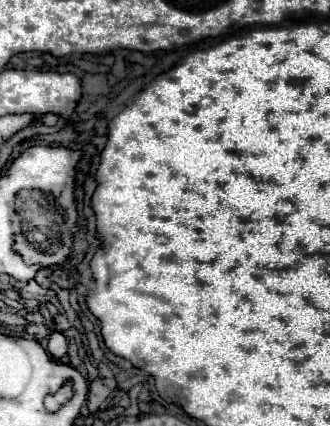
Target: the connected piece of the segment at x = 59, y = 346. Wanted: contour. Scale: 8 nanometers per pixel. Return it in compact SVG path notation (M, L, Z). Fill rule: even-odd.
M56 331L56 333L50 337L50 341L48 341L48 353L52 355L52 359L60 361L60 359L66 357L66 351L68 351L68 343L66 343L66 339L64 339L62 333Z

